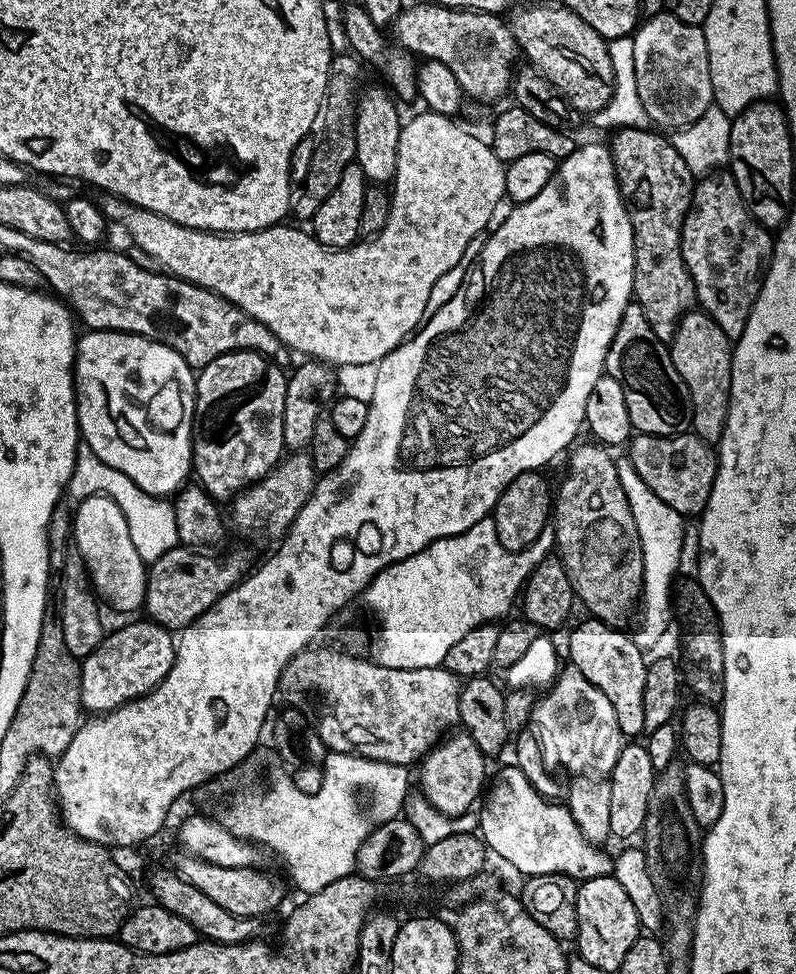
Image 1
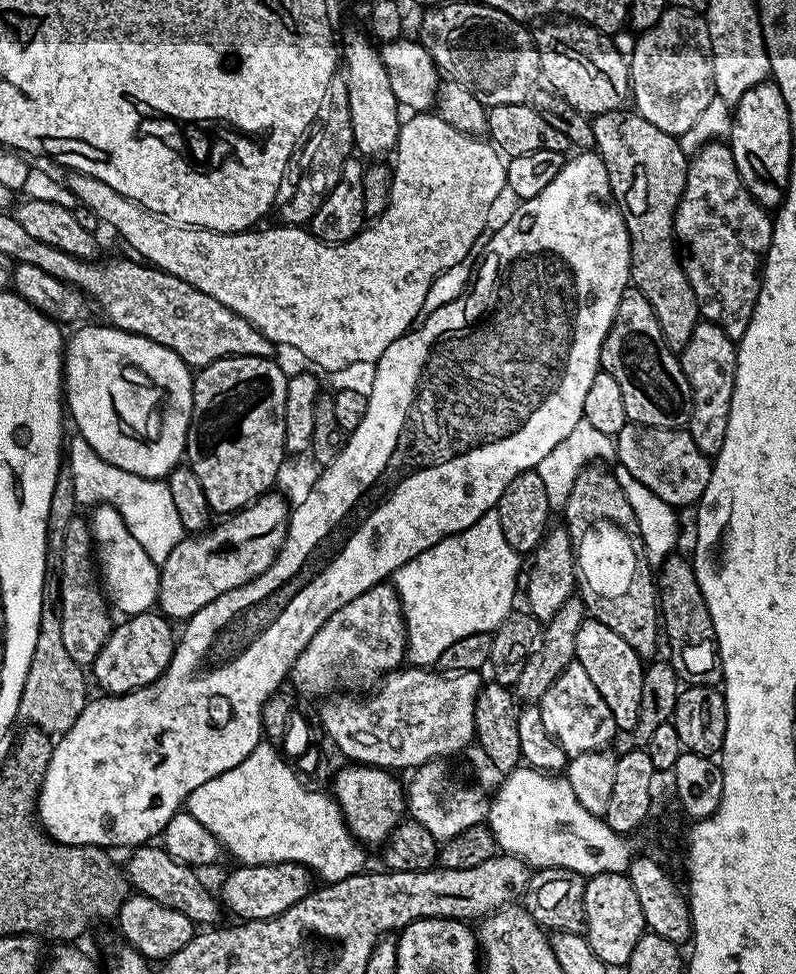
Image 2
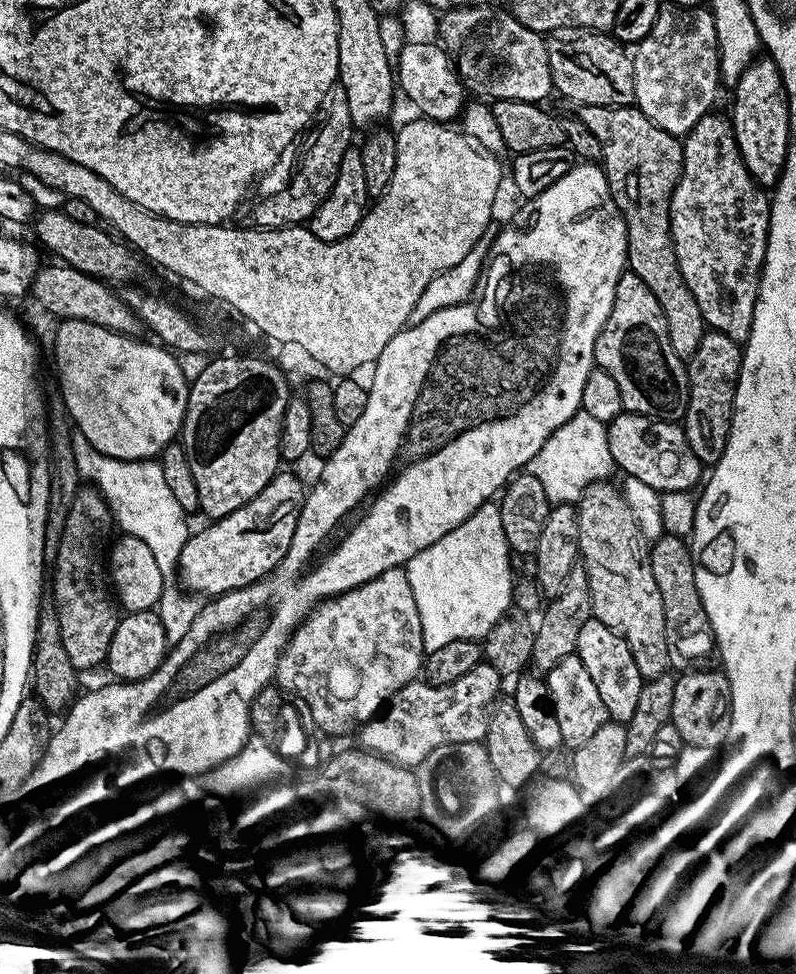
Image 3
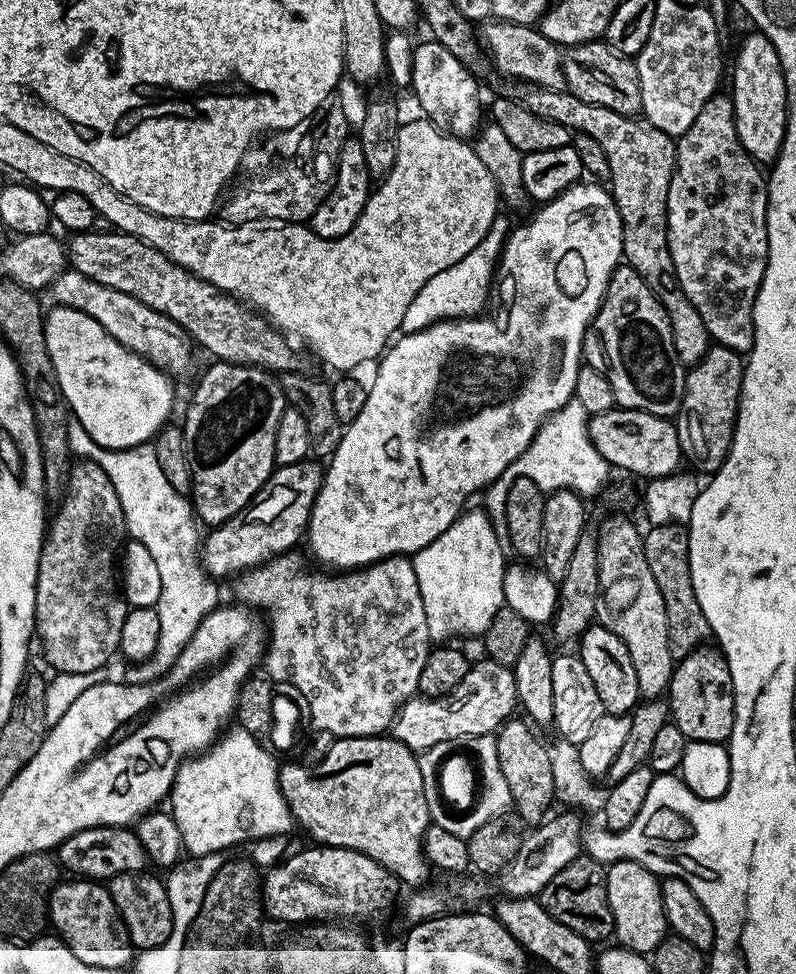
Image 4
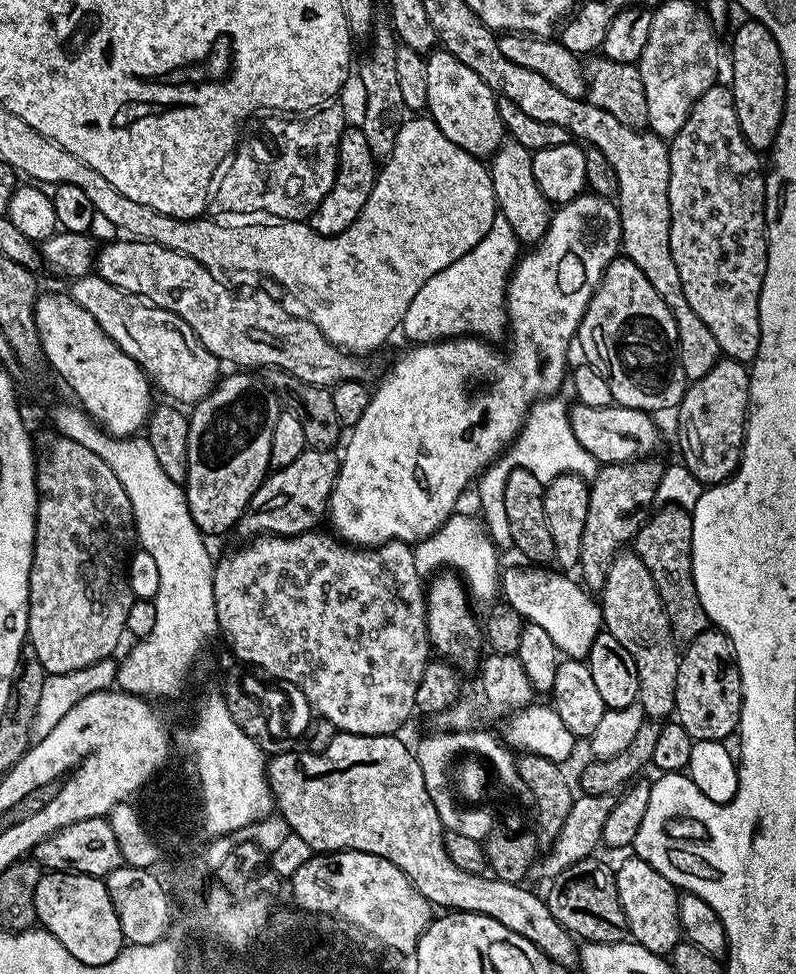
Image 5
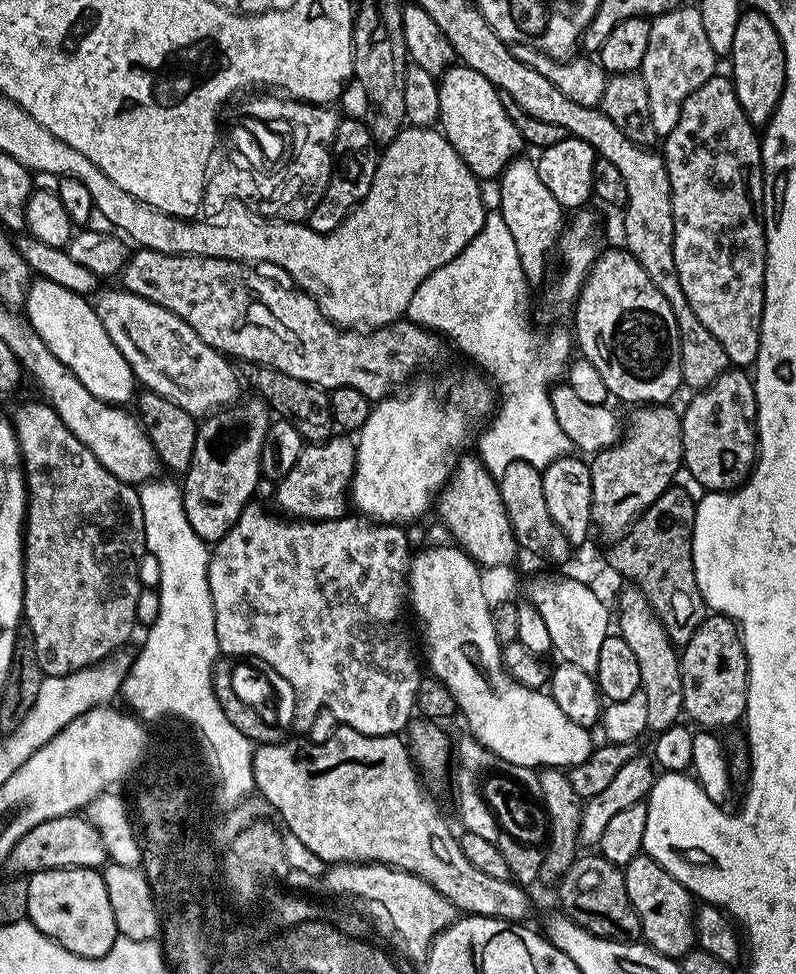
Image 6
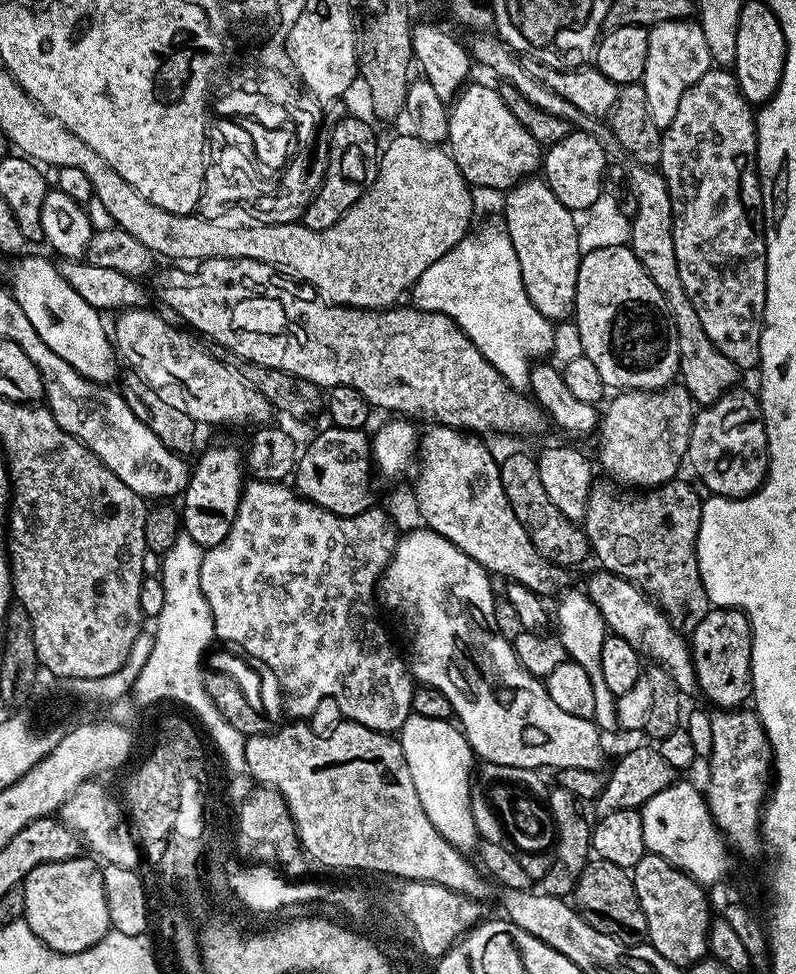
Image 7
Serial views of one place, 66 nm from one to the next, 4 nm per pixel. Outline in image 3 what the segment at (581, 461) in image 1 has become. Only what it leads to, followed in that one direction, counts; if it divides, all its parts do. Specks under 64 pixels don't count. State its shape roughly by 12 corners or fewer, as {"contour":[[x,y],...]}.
{"contour":[[612,482],[575,505],[592,615],[669,671],[649,541]]}

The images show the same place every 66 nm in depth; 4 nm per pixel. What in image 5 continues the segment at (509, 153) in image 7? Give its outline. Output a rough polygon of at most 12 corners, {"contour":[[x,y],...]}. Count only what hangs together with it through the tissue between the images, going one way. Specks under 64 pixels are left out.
{"contour":[[443,50],[425,59],[427,115],[466,154],[505,143],[497,95]]}

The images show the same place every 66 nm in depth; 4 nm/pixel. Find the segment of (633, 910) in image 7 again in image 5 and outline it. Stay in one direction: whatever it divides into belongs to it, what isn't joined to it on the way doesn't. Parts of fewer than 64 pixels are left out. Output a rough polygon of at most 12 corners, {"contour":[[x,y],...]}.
{"contour":[[579,860],[546,891],[550,914],[589,944],[628,936],[613,865]]}

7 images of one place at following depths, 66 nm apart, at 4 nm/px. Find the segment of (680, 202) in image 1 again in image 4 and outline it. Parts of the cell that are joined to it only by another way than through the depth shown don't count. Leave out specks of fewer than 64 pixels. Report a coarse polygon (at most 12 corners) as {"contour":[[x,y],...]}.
{"contour":[[508,85],[530,114],[586,134],[610,162],[623,259],[660,299],[681,364],[706,322],[668,249],[676,140],[567,90]]}

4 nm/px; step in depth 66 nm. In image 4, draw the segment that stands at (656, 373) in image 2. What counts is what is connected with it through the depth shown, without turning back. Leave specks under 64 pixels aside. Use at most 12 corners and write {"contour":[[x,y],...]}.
{"contour":[[612,272],[583,359],[619,407],[675,417],[686,368],[660,299]]}

